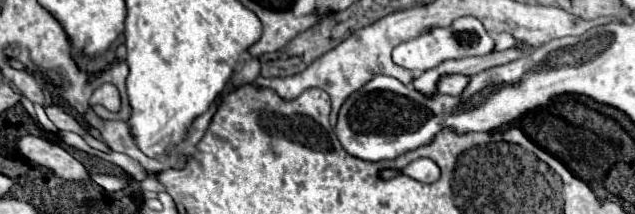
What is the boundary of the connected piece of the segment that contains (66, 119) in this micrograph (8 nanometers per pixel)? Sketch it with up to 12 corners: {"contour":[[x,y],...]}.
{"contour":[[57,105],[47,107],[47,117],[59,131],[89,133],[99,139],[95,129],[79,125],[73,115]]}

